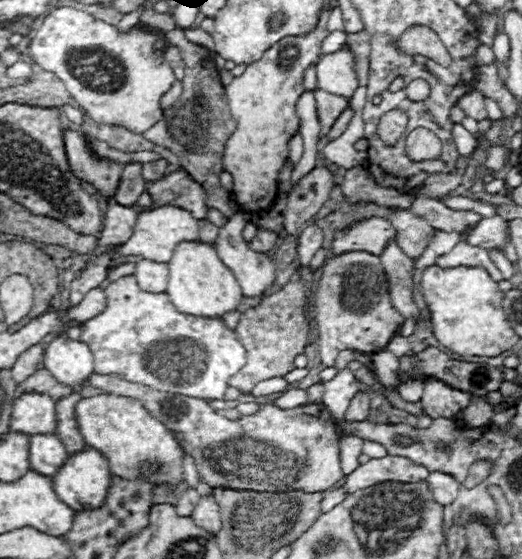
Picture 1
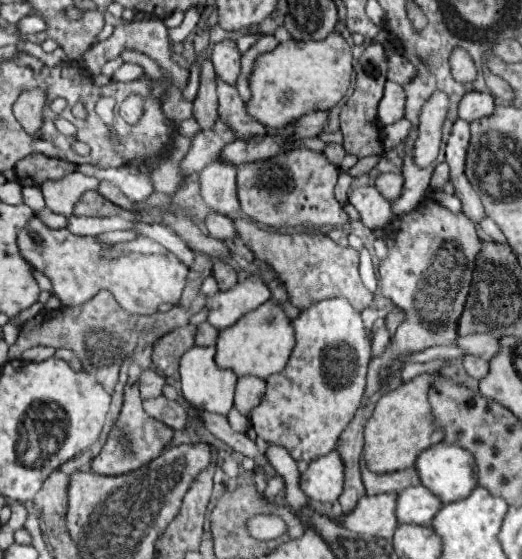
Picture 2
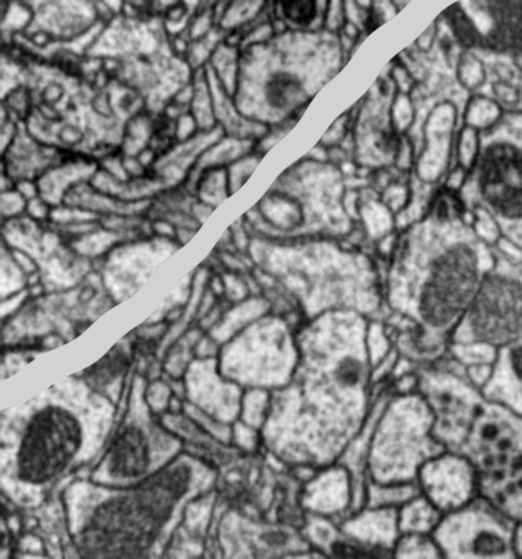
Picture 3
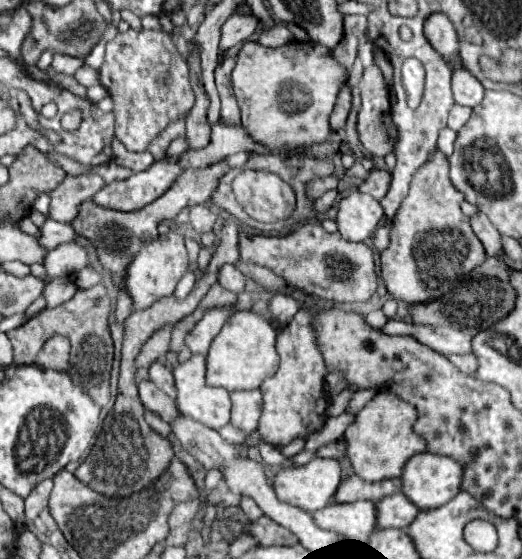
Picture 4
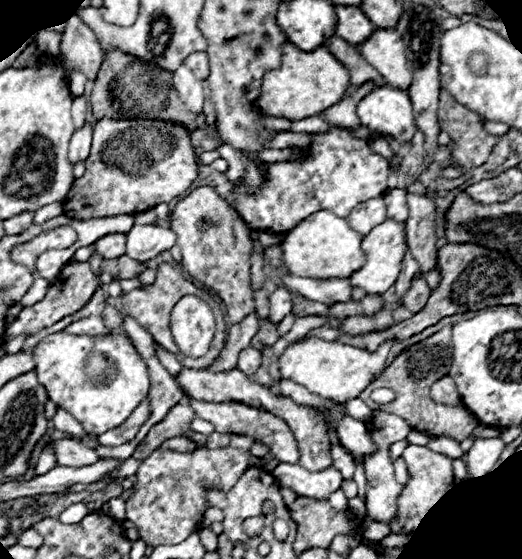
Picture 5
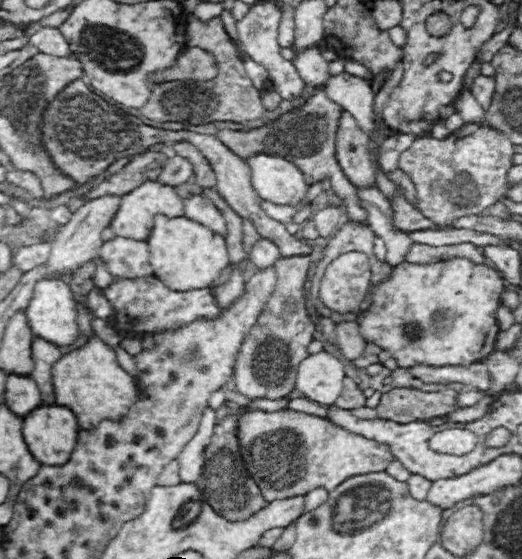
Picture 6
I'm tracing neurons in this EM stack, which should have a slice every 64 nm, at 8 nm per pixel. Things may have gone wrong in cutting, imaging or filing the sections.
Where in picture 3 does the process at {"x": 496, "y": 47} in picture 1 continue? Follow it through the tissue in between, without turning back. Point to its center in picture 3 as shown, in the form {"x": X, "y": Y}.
{"x": 18, "y": 15}

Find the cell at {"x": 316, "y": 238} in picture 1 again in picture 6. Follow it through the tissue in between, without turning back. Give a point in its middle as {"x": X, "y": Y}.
{"x": 327, "y": 222}

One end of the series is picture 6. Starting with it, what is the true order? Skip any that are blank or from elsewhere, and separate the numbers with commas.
6, 4, 5, 3, 2, 1

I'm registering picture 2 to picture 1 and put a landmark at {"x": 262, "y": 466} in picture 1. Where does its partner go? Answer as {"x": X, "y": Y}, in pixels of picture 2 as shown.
{"x": 447, "y": 289}

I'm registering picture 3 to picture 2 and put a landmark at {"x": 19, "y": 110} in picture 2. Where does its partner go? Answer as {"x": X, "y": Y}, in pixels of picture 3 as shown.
{"x": 11, "y": 100}

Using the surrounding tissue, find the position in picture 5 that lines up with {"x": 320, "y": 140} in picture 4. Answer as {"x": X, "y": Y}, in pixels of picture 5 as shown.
{"x": 115, "y": 320}

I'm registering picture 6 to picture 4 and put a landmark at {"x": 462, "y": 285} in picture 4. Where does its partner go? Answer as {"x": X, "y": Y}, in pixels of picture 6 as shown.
{"x": 245, "y": 480}

